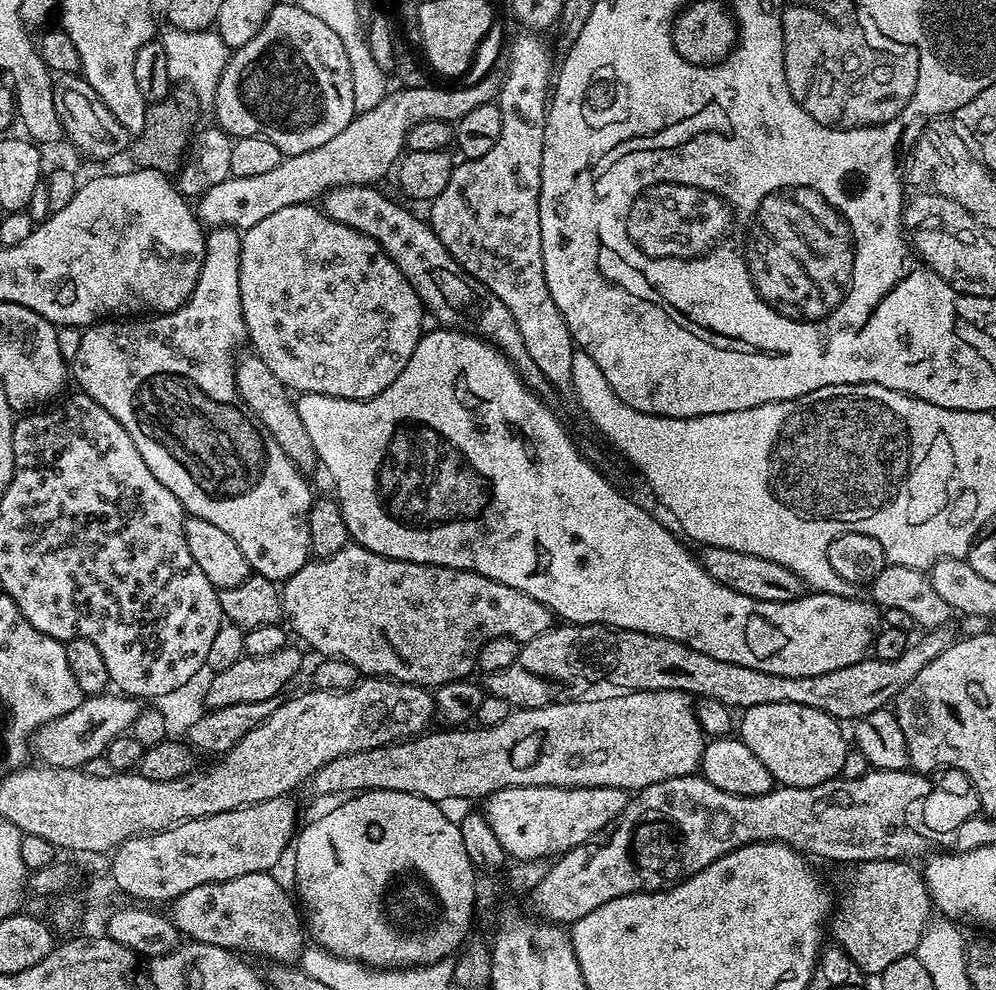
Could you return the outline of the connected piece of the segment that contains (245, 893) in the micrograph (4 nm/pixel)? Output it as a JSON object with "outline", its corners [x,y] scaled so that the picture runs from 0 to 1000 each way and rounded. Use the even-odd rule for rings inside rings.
{"outline":[[[256,881],[243,883],[243,887],[235,887],[227,891],[195,895],[195,899],[187,899],[187,903],[172,910],[171,924],[175,935],[180,939],[182,946],[199,954],[231,958],[238,964],[254,962],[257,966],[266,966],[266,971],[269,972],[296,975],[301,969],[301,963],[307,957],[307,951],[305,951],[307,937],[303,932],[303,925],[299,920],[299,913],[294,902],[290,898],[289,902],[275,886],[273,881]]]}

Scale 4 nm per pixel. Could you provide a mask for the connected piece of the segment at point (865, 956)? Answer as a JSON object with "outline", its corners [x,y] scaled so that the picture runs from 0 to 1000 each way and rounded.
{"outline":[[[864,869],[850,878],[847,902],[833,925],[838,953],[868,984],[885,984],[896,972],[919,963],[938,914],[927,884],[908,869]]]}

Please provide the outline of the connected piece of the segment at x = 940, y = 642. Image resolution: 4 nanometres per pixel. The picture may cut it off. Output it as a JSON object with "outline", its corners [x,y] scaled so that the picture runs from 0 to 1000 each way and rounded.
{"outline":[[[566,628],[561,632],[555,632],[540,640],[540,644],[522,652],[520,665],[516,665],[508,677],[485,680],[487,700],[496,705],[508,705],[508,709],[519,716],[592,707],[603,697],[677,697],[690,699],[696,704],[721,705],[721,709],[736,717],[773,713],[773,709],[797,709],[801,713],[817,713],[817,717],[825,717],[844,729],[862,729],[869,723],[891,716],[888,714],[899,708],[926,673],[942,665],[946,657],[955,655],[962,645],[957,631],[950,629],[945,634],[929,637],[928,643],[913,653],[906,665],[868,665],[853,673],[845,673],[845,677],[833,677],[833,681],[793,685],[785,681],[769,681],[769,677],[753,677],[753,673],[737,673],[737,669],[721,669],[721,665],[713,665],[713,661],[705,661],[673,644],[628,634],[611,634],[608,630]]]}

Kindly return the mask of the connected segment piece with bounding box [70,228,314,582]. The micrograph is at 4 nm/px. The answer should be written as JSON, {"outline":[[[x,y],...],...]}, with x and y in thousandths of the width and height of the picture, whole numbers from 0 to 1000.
{"outline":[[[214,230],[206,237],[205,264],[201,280],[195,289],[195,297],[191,297],[191,301],[179,313],[153,317],[148,321],[105,321],[87,328],[80,336],[82,346],[78,348],[78,358],[70,366],[70,380],[72,384],[76,383],[76,388],[80,391],[77,393],[83,399],[94,402],[94,406],[98,406],[98,410],[102,410],[110,418],[114,418],[114,422],[118,422],[118,426],[127,434],[127,438],[131,438],[131,442],[135,442],[135,451],[139,451],[139,459],[143,459],[143,467],[147,467],[147,471],[151,471],[151,479],[155,479],[155,483],[159,483],[159,487],[163,487],[163,491],[167,491],[167,495],[171,495],[171,499],[175,499],[175,503],[179,503],[179,507],[185,512],[189,521],[207,523],[207,527],[212,527],[213,530],[221,532],[226,539],[231,539],[231,543],[235,543],[235,548],[239,552],[239,556],[243,556],[250,575],[256,581],[284,588],[295,580],[299,580],[299,576],[303,576],[303,572],[307,572],[311,565],[313,548],[311,547],[309,520],[313,514],[315,496],[313,497],[312,491],[309,490],[310,482],[297,473],[295,467],[291,467],[291,463],[287,463],[287,459],[283,457],[283,451],[267,443],[267,437],[261,424],[253,417],[251,410],[247,410],[247,406],[237,393],[239,360],[237,351],[243,345],[246,346],[247,343],[243,301],[239,293],[242,241],[242,235],[236,230]]]}

